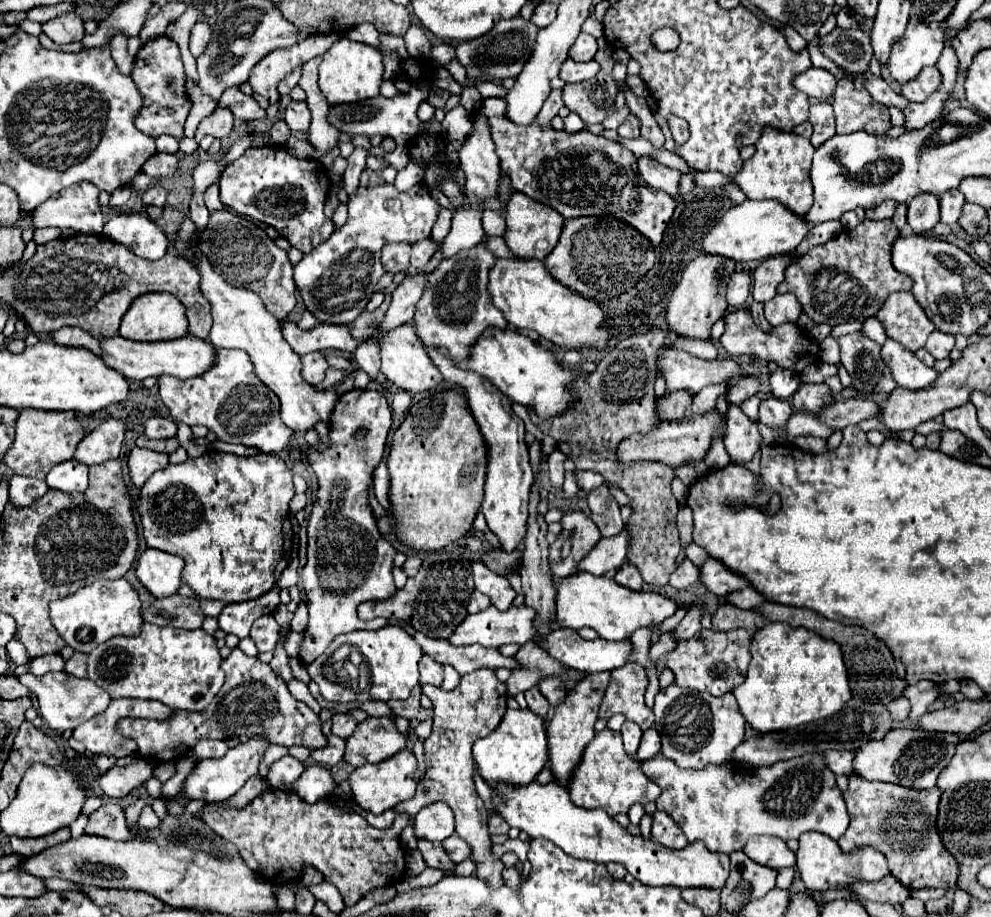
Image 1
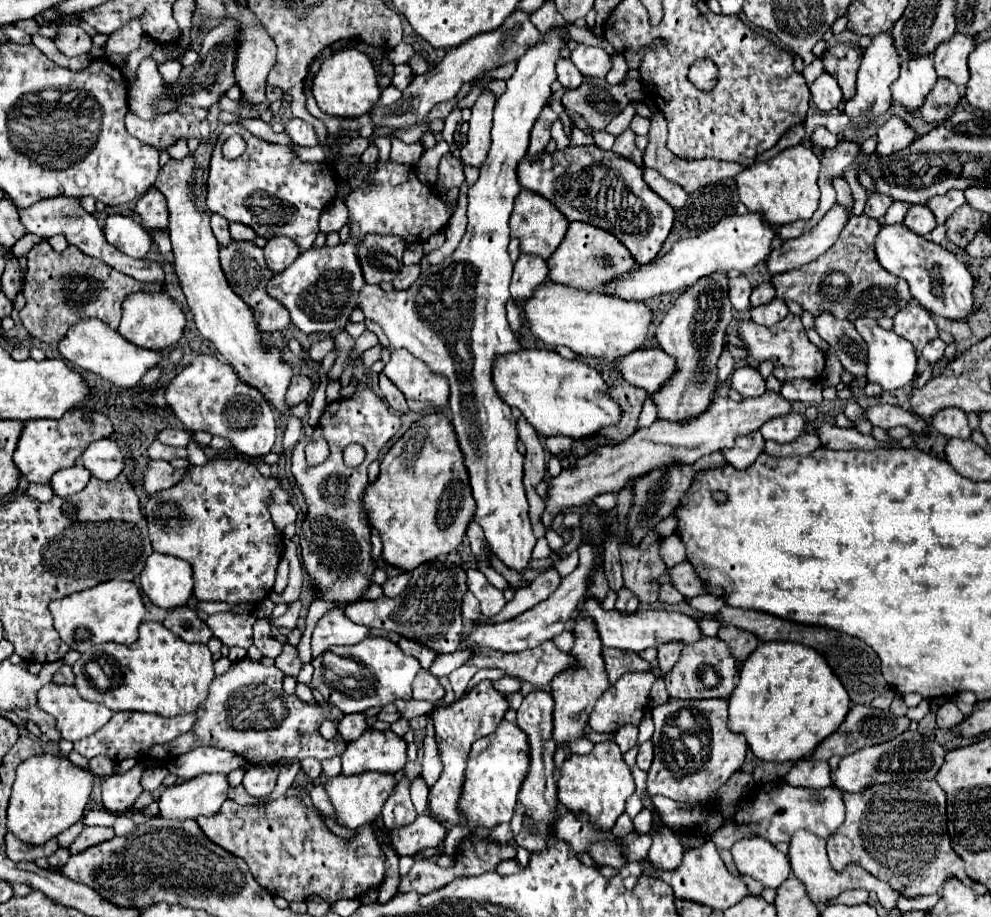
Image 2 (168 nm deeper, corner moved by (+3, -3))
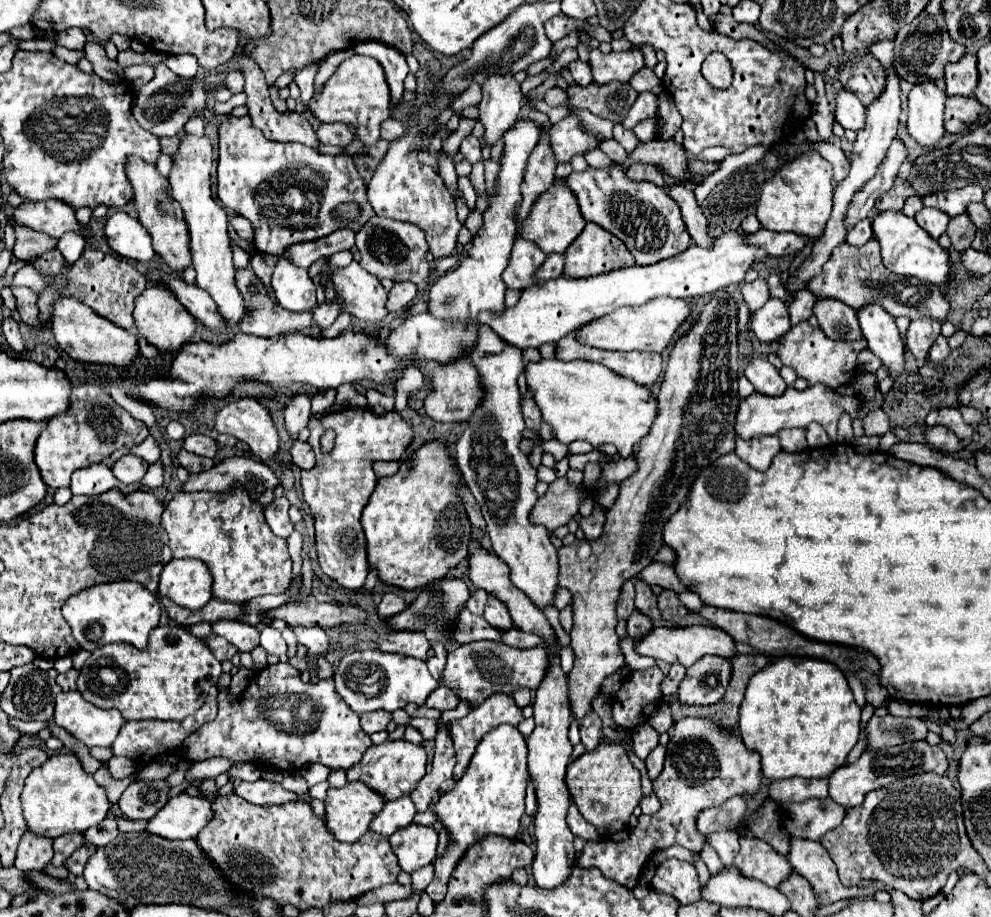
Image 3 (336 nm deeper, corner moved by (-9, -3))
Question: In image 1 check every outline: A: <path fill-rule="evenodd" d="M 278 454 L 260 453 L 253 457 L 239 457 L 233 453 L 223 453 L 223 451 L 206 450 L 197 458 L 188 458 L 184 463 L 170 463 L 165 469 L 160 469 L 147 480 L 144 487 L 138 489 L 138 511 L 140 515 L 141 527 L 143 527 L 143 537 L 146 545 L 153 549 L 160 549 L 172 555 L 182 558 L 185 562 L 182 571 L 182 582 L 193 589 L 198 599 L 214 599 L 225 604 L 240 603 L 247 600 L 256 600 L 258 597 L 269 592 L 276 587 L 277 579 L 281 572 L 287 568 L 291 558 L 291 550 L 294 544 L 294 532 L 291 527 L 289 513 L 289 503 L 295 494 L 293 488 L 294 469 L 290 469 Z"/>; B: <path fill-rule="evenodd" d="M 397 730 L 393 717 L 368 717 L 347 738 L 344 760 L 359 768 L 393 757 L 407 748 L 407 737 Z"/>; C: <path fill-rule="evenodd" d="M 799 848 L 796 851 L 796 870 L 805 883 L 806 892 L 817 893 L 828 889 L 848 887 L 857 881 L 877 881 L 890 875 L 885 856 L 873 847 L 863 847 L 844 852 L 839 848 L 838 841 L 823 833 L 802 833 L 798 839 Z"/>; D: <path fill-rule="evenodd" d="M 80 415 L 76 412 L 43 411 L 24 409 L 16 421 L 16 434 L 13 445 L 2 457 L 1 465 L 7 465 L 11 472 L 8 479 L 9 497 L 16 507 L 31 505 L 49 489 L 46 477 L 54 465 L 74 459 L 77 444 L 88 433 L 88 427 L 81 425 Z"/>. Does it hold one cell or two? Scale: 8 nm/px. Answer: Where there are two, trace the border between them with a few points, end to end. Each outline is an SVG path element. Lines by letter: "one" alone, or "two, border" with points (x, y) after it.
A: one
B: one
C: one
D: two, border (11, 473), (34, 476), (45, 480)

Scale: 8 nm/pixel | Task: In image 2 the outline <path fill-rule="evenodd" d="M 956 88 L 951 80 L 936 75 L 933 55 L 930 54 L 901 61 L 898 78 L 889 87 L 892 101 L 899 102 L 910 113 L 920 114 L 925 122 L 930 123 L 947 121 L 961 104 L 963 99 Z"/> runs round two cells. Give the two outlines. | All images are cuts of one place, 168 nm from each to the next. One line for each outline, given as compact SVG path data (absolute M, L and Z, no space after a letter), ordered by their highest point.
M933 55L901 61L898 78L889 87L892 101L899 102L905 110L914 114L938 77L934 69Z
M938 77L915 113L920 114L925 122L947 121L949 115L952 115L963 100L956 88L957 86L951 80Z

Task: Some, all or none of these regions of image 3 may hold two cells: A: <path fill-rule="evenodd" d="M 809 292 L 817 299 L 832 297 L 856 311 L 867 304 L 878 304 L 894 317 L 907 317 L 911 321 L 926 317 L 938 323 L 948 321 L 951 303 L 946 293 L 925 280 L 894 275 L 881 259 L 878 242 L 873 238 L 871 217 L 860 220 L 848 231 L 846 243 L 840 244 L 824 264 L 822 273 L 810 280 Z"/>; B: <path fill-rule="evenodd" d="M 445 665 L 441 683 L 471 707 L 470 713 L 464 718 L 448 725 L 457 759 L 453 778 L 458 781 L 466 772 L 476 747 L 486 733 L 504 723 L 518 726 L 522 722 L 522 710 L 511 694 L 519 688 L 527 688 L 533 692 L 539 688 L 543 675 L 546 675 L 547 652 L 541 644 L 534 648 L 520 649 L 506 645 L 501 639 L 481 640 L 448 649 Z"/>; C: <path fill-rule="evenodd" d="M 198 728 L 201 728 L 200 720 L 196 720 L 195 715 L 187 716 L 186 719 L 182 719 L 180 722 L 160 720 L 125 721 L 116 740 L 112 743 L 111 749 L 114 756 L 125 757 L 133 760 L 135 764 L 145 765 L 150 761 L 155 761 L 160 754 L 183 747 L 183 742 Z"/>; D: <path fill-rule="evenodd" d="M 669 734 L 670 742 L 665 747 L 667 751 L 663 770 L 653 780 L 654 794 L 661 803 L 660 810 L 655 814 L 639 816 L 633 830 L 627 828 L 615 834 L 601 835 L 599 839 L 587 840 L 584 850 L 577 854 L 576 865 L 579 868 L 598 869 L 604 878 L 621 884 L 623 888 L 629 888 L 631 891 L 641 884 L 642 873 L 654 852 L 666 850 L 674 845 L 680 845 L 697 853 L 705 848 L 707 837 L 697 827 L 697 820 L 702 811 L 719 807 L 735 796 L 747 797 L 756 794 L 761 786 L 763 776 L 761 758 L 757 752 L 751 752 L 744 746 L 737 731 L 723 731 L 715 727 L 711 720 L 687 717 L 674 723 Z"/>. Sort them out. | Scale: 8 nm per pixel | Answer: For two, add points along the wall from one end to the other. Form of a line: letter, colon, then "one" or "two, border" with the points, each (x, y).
A: two, border (872, 238), (861, 246), (846, 243)
B: two, border (510, 695), (503, 692), (493, 693), (471, 709)
C: one
D: one

